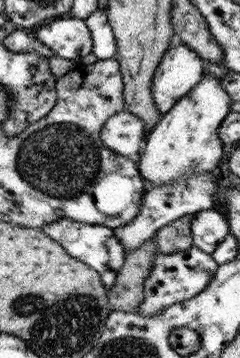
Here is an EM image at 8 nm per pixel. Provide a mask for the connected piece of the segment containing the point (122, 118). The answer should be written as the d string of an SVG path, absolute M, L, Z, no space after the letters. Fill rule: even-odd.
M128 111L113 115L101 129L105 145L117 154L135 158L145 143L145 123Z

